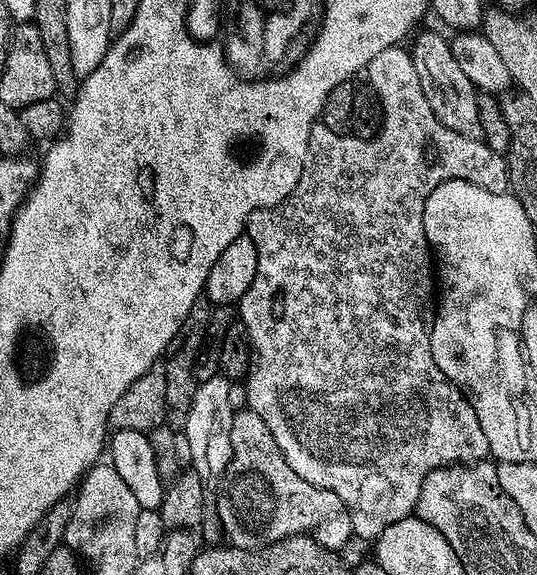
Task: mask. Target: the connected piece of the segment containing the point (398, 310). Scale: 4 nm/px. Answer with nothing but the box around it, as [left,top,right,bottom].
[237,46,508,542]

